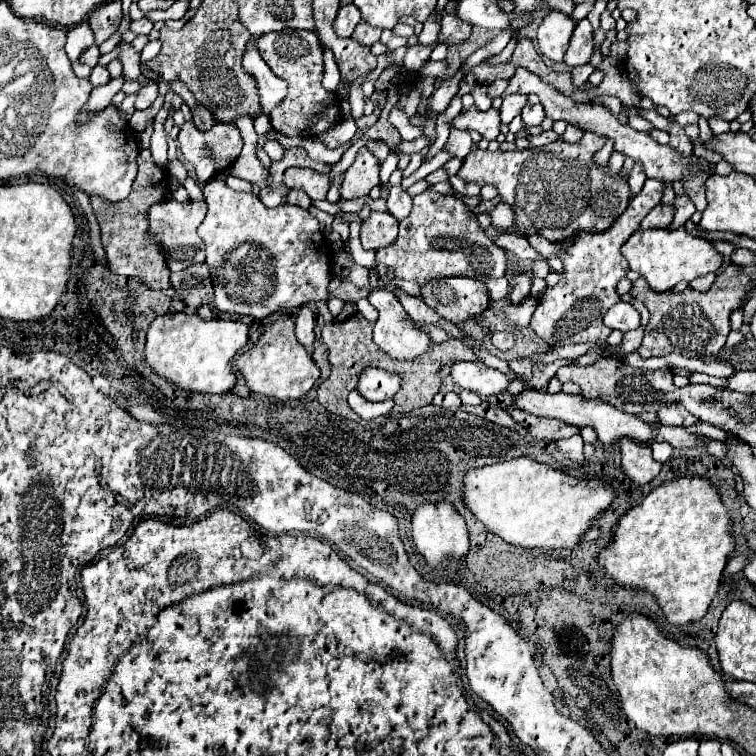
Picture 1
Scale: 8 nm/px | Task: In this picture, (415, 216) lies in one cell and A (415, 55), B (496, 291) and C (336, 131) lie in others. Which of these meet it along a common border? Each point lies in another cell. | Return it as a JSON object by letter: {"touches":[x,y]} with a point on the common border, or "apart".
{"A":"apart","B":{"touches":[493,278]},"C":"apart"}

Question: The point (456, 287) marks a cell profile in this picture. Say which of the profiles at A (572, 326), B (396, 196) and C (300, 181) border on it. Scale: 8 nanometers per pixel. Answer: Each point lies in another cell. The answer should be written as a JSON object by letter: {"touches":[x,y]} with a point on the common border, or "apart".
{"A":"apart","B":"apart","C":"apart"}

